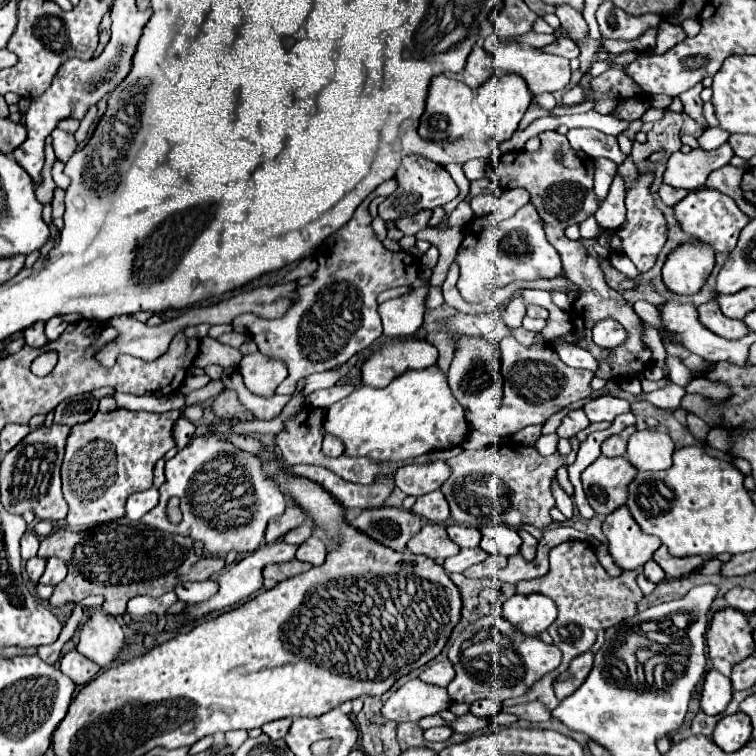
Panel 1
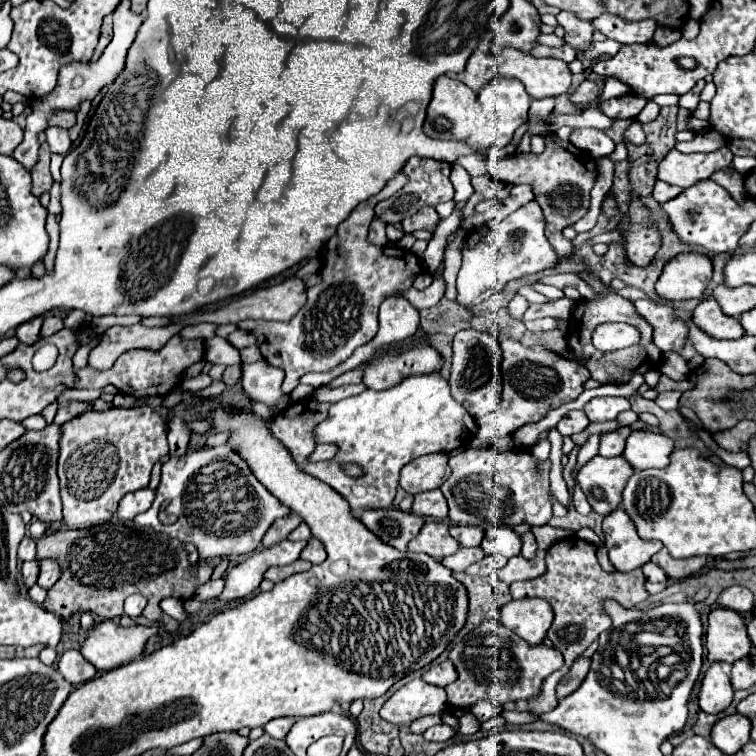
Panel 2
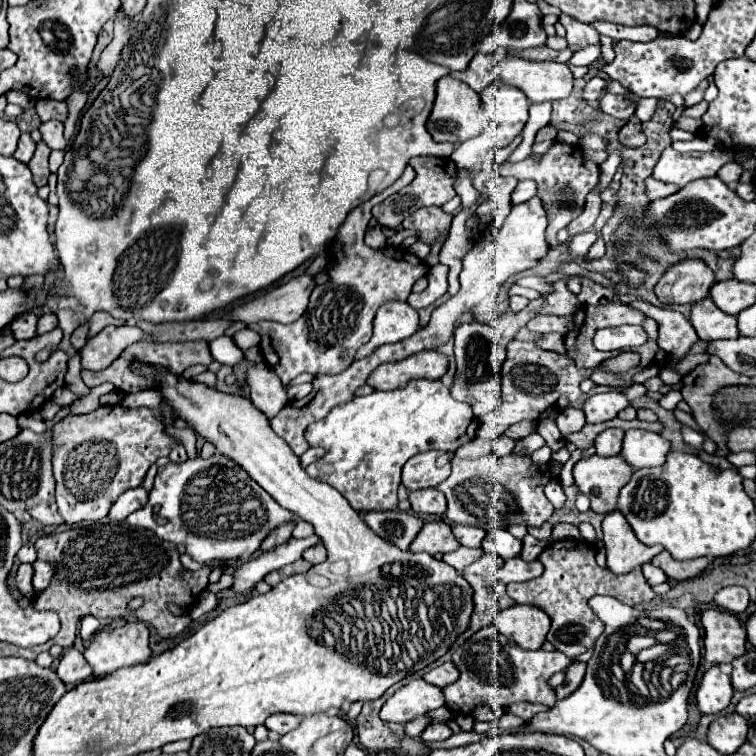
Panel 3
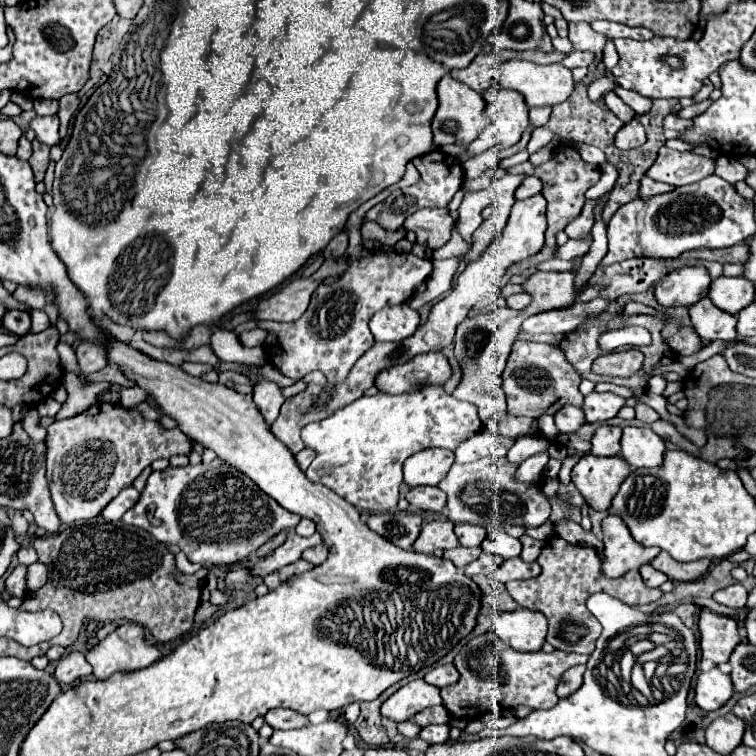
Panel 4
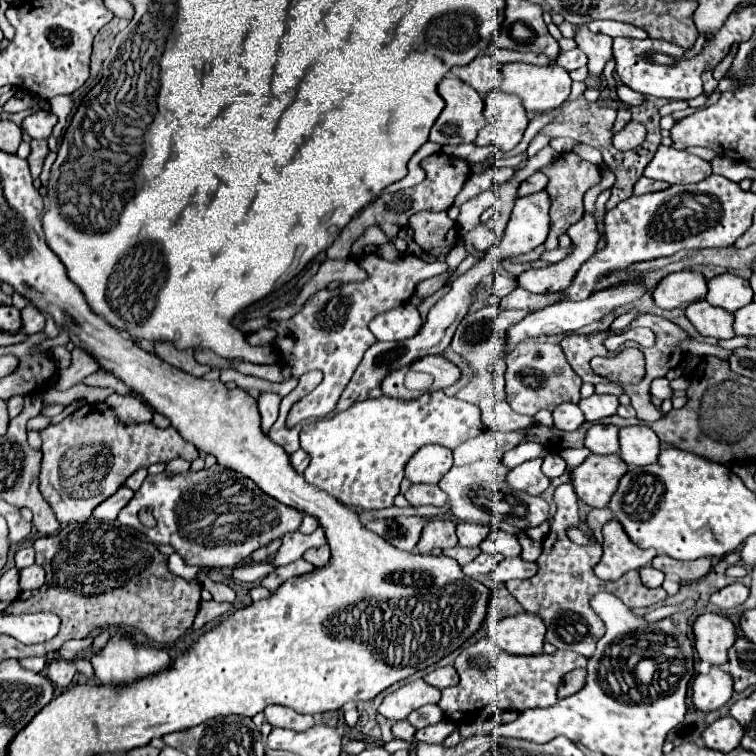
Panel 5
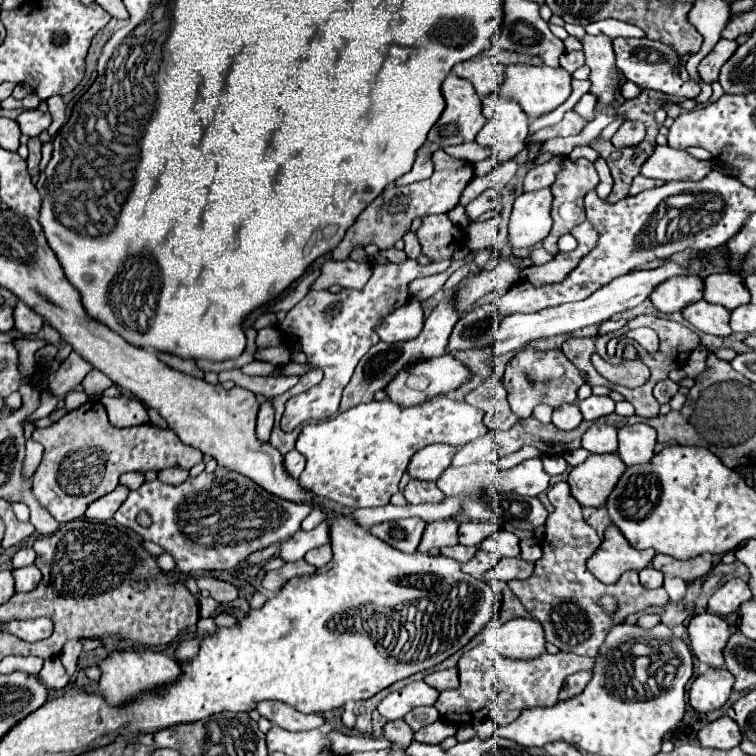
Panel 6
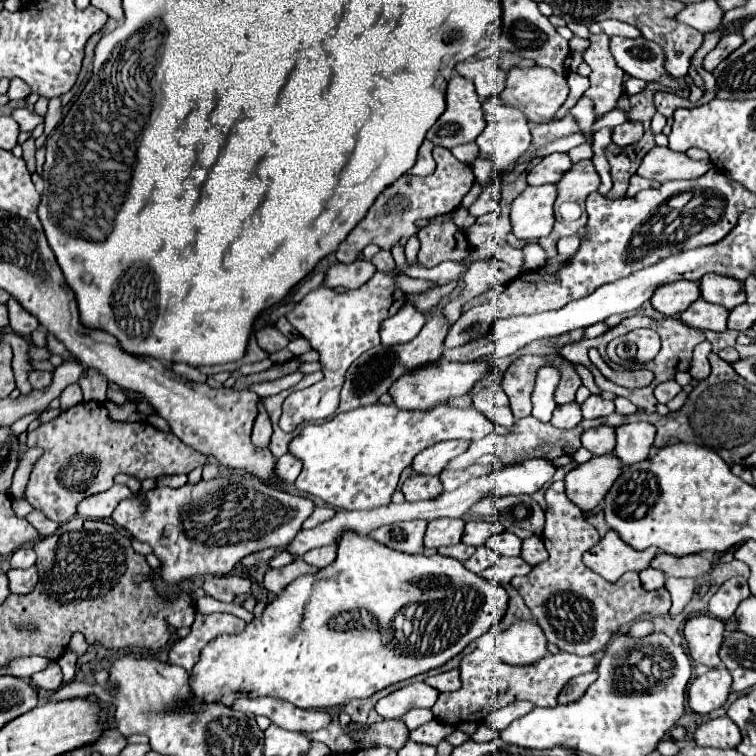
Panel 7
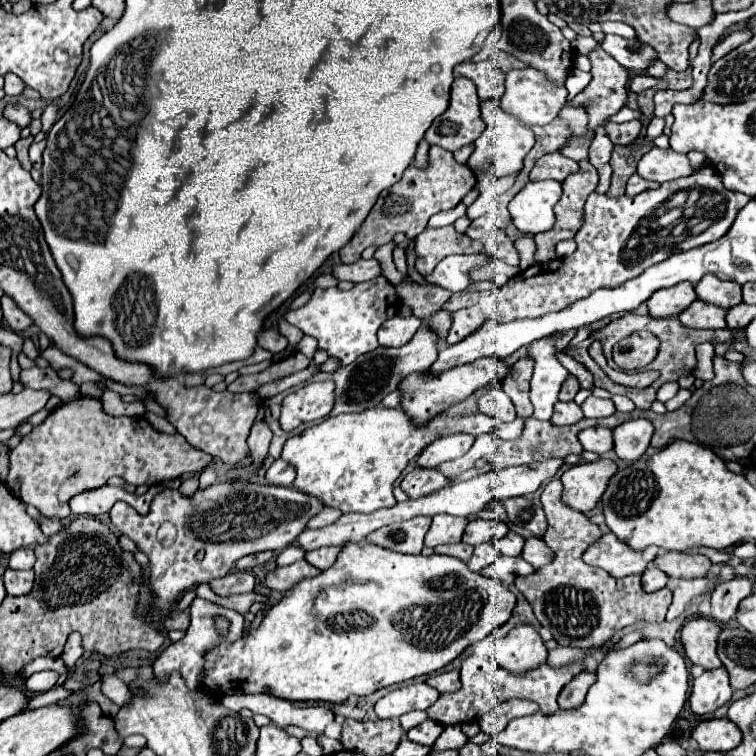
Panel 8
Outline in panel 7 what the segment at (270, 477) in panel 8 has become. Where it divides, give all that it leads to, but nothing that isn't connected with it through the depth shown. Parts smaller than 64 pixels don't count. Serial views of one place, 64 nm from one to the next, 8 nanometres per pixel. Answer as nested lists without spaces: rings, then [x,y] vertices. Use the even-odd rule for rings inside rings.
[[[284,454],[282,458],[278,458],[276,462],[276,468],[274,468],[274,476],[284,482],[284,484],[294,484],[296,476],[300,474],[300,460],[290,456],[290,454]]]

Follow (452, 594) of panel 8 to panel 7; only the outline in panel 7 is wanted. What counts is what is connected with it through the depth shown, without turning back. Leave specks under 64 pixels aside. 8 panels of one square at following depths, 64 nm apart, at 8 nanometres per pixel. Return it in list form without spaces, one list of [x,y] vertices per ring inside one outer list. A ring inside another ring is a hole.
[[[344,532],[344,536],[338,542],[338,556],[330,566],[318,570],[316,574],[300,576],[292,584],[288,584],[288,588],[284,588],[284,592],[264,608],[262,616],[260,618],[254,616],[254,620],[250,624],[246,624],[246,628],[240,634],[236,634],[236,636],[222,634],[204,646],[200,660],[194,666],[192,676],[190,676],[190,688],[194,692],[192,706],[198,710],[200,700],[222,702],[222,704],[230,706],[242,694],[244,696],[274,696],[280,700],[288,700],[294,706],[304,708],[304,710],[342,706],[354,698],[368,698],[386,686],[392,686],[396,682],[402,682],[402,680],[408,680],[412,676],[418,676],[418,674],[424,674],[424,672],[430,672],[434,668],[444,666],[456,654],[460,654],[472,640],[486,634],[504,616],[504,612],[508,610],[508,600],[510,600],[510,596],[508,596],[506,588],[502,588],[500,584],[492,584],[490,580],[486,580],[482,576],[476,576],[456,558],[446,558],[440,554],[434,554],[434,556],[402,554],[402,552],[396,552],[396,550],[372,540],[370,536],[358,536],[358,534]]]

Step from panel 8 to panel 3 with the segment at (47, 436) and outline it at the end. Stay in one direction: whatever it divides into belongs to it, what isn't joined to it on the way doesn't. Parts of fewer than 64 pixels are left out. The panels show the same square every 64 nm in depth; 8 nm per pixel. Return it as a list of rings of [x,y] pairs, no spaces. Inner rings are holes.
[[[100,406],[90,414],[66,416],[52,426],[52,466],[56,480],[56,504],[66,524],[100,520],[108,514],[116,498],[128,490],[140,486],[146,470],[160,458],[168,456],[178,446],[178,438],[166,432],[166,426],[154,418],[148,408],[124,408],[124,406]]]

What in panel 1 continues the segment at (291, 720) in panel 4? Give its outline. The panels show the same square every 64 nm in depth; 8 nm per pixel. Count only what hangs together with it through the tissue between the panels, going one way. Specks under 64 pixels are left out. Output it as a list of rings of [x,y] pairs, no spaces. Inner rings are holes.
[[[280,718],[280,720],[272,720],[268,724],[262,726],[262,732],[268,734],[272,740],[280,740],[288,734],[288,728],[292,724],[292,718]]]

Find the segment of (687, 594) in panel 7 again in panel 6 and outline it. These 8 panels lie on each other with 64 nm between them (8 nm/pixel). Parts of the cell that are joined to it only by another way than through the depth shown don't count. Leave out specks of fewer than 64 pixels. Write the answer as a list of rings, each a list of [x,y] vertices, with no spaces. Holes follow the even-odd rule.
[[[664,578],[664,588],[670,596],[672,602],[678,602],[686,596],[686,590],[688,590],[688,582],[686,580],[680,580],[680,578]]]

